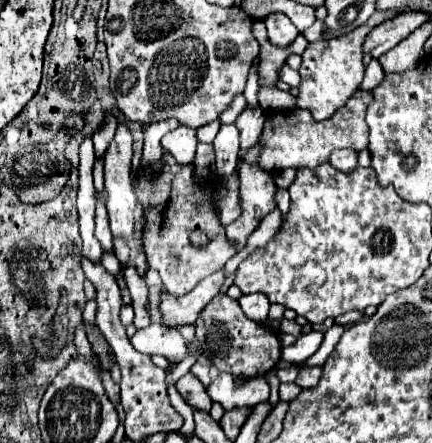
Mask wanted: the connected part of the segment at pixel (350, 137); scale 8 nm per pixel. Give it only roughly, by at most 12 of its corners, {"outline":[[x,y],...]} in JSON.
{"outline":[[356,92],[332,118],[306,110],[266,120],[260,168],[316,168],[336,148],[368,146]]}

